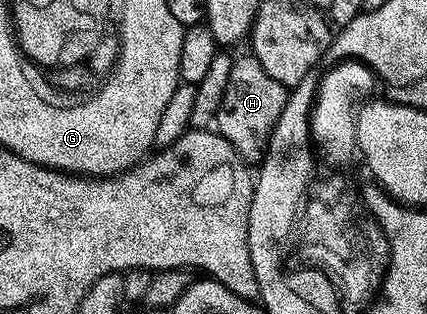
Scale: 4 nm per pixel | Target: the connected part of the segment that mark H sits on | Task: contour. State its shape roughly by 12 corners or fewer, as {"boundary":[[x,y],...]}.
{"boundary":[[261,61],[229,69],[214,126],[245,161],[262,160],[289,98]]}

